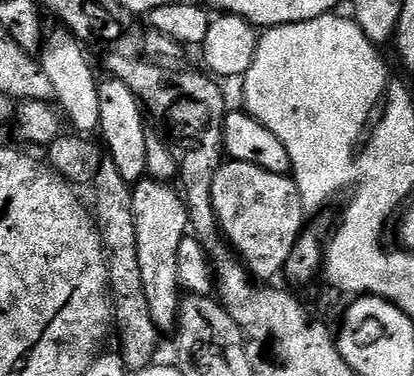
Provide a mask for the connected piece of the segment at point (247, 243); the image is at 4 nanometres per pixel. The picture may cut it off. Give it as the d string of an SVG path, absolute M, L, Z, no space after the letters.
M233 160L223 161L222 167L216 172L216 180L212 180L212 204L216 208L216 216L218 217L218 225L221 233L224 235L227 243L236 251L237 257L246 263L246 269L251 275L258 280L274 280L277 274L281 275L286 268L286 261L292 256L294 245L298 243L298 237L304 232L302 226L302 214L304 215L304 207L300 200L300 192L296 188L293 177L290 174L277 174L276 172L268 172L264 168L260 168L256 164L244 164L243 162L235 162Z

